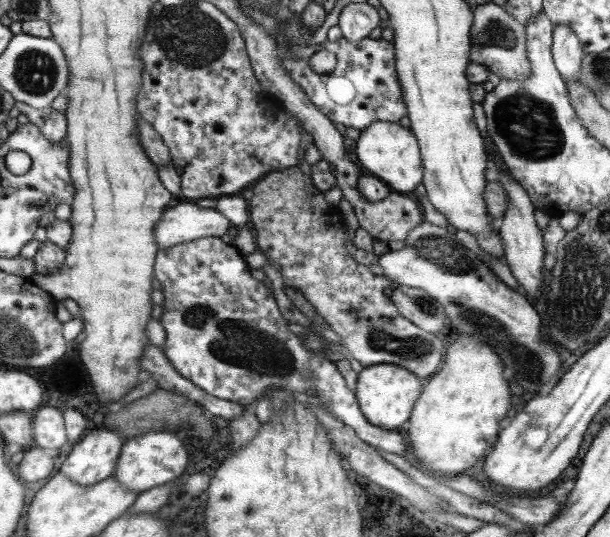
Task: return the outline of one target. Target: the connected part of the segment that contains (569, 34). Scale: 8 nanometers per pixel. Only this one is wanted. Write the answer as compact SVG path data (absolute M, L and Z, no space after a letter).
M556 25L554 27L554 43L551 52L554 54L555 65L566 79L576 80L576 73L580 71L584 50L579 37L568 25Z

